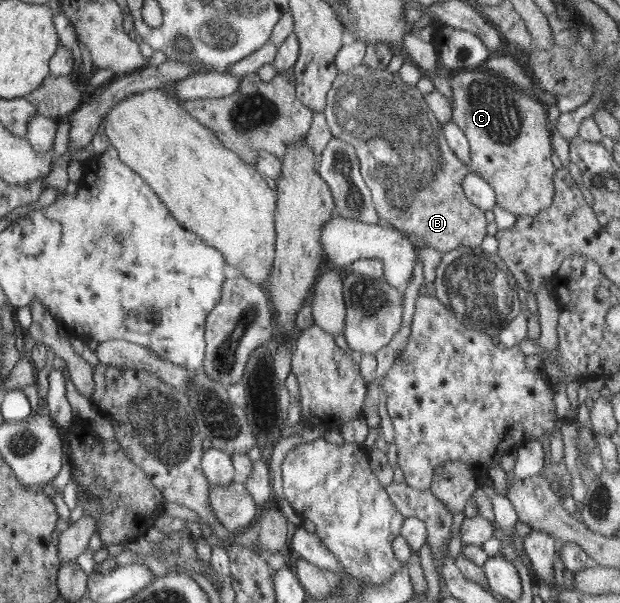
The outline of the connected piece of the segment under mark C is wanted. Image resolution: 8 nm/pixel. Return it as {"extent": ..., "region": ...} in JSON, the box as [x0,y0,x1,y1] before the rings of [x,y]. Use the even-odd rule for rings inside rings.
{"extent":[449,69,557,216],"region":[[[485,69],[462,70],[449,77],[454,104],[450,117],[464,131],[471,152],[468,169],[479,174],[495,190],[496,204],[519,216],[534,216],[553,203],[553,176],[557,171],[550,157],[553,151],[547,121],[547,106],[520,90],[508,79]]]}

